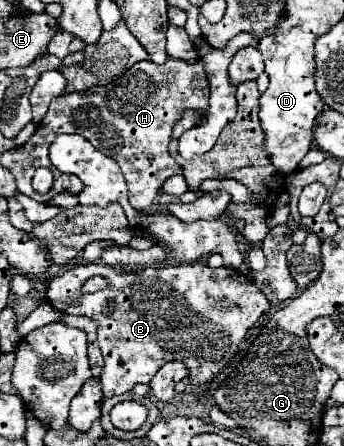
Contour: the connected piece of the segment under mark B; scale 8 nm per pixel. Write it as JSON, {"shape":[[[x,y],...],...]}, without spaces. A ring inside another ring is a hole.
{"shape":[[[96,263],[76,265],[74,269],[66,271],[62,277],[50,279],[46,297],[52,303],[52,307],[62,311],[62,313],[86,315],[86,317],[96,321],[98,343],[100,343],[100,351],[104,355],[104,367],[102,367],[102,375],[100,375],[104,397],[122,395],[122,393],[130,391],[136,383],[150,383],[150,379],[156,375],[156,371],[172,359],[184,361],[184,365],[190,371],[190,379],[194,383],[212,381],[212,377],[216,377],[234,359],[238,345],[244,339],[246,331],[270,307],[268,299],[240,271],[230,269],[230,267],[210,269],[202,263],[144,267],[144,269],[142,267],[106,267],[106,265],[96,265]],[[92,275],[102,275],[102,277],[106,275],[110,287],[96,291],[96,293],[90,293],[90,295],[82,295],[80,287]],[[108,299],[116,301],[118,307],[112,315],[102,317],[102,305]],[[228,303],[238,305],[240,309],[226,309]]]}

